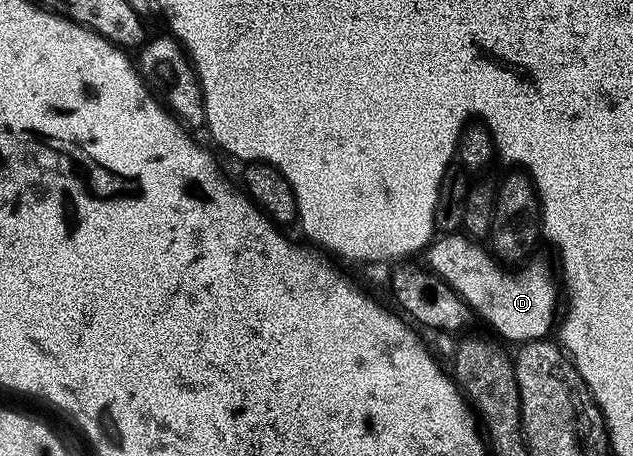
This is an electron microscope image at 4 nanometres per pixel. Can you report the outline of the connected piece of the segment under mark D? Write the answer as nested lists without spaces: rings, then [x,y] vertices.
[[[467,234],[437,235],[426,249],[427,267],[445,284],[449,284],[473,313],[477,312],[486,323],[492,324],[497,332],[495,335],[501,341],[513,340],[513,345],[519,346],[530,340],[545,339],[558,320],[558,280],[554,272],[552,277],[551,270],[537,258],[529,259],[515,270],[509,270],[482,245]]]

